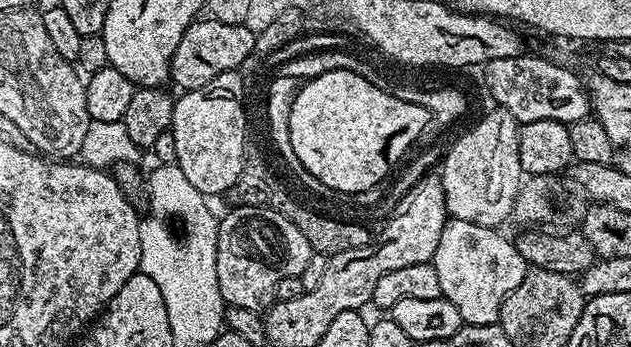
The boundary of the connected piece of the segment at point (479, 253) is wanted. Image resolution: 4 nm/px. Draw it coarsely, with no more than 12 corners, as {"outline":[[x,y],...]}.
{"outline":[[447,221],[442,297],[493,326],[528,263],[497,229]]}

